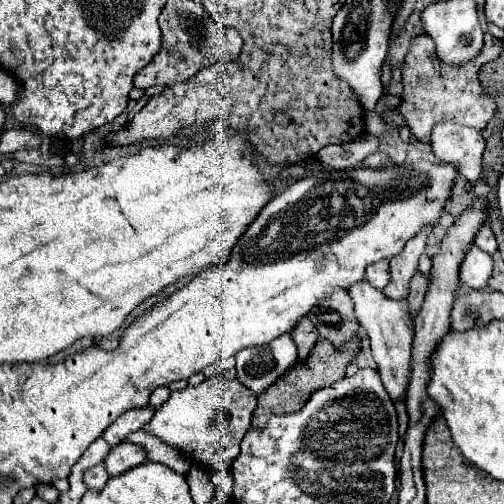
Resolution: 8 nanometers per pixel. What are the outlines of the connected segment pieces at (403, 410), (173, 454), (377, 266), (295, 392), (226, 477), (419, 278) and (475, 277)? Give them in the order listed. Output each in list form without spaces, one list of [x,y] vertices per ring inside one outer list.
[[[405,399],[395,401],[395,409],[397,409],[397,415],[399,415],[399,433],[403,435],[405,429],[407,429],[407,423],[409,423],[409,413],[407,413],[407,407],[405,407]]]
[[[137,431],[137,433],[131,433],[129,437],[125,437],[125,441],[129,443],[139,443],[147,449],[149,453],[149,459],[151,461],[159,461],[167,467],[171,467],[175,473],[181,473],[181,475],[187,475],[189,471],[189,461],[185,459],[185,455],[181,455],[177,449],[165,445],[163,441],[159,441],[157,437],[145,433],[145,431]]]
[[[379,261],[379,263],[373,263],[369,265],[369,269],[365,269],[365,279],[377,287],[377,289],[383,289],[387,283],[389,283],[389,261]]]
[[[323,337],[317,341],[317,345],[313,347],[313,353],[309,353],[309,361],[299,361],[293,369],[289,369],[289,373],[285,373],[285,377],[281,377],[281,381],[275,381],[265,393],[261,393],[257,397],[257,409],[253,413],[253,425],[265,425],[265,421],[269,419],[269,415],[273,413],[293,413],[297,409],[301,409],[309,397],[309,393],[345,377],[345,369],[347,365],[361,353],[361,339],[353,337],[353,341],[347,341],[343,345],[343,349],[335,349],[331,345],[331,341],[325,341]]]
[[[228,470],[217,471],[212,474],[211,481],[215,483],[215,493],[229,501],[233,489],[233,475]]]
[[[419,273],[411,279],[411,287],[409,287],[409,295],[407,295],[407,301],[409,301],[409,317],[411,319],[421,309],[421,303],[423,303],[425,291],[427,291],[427,285],[429,285],[429,279],[423,277],[423,275],[419,275]]]
[[[471,247],[461,265],[461,283],[465,283],[475,291],[481,291],[487,287],[491,275],[493,275],[493,257],[477,247]]]

